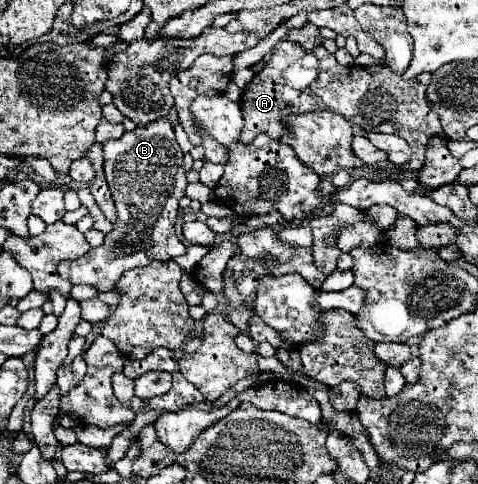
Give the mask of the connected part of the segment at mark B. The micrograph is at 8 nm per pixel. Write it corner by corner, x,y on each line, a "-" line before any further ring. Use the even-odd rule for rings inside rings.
166,118
150,122
146,128
124,132
118,140
104,144
104,176
116,204
116,222
100,248
92,248
76,260
62,260
58,276
72,284
90,284
98,292
108,292
114,282
132,268
146,266
152,260
174,260
186,252
178,240
174,220
178,200
184,196
186,174
182,168
182,150

